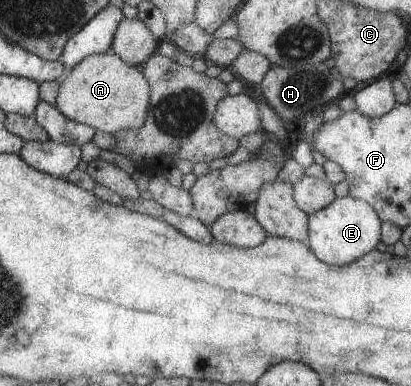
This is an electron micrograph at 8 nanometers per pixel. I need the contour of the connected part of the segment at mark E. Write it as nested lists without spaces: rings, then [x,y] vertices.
[[[348,196],[336,197],[326,207],[307,215],[307,246],[326,265],[346,265],[372,251],[380,241],[381,221],[364,200]]]

